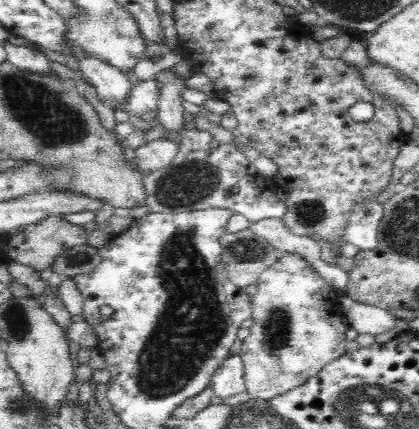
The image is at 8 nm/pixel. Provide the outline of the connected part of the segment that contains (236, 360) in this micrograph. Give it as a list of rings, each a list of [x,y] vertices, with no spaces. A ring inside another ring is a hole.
[[[232,353],[216,368],[208,386],[216,397],[236,401],[245,396],[244,374],[241,357]]]

